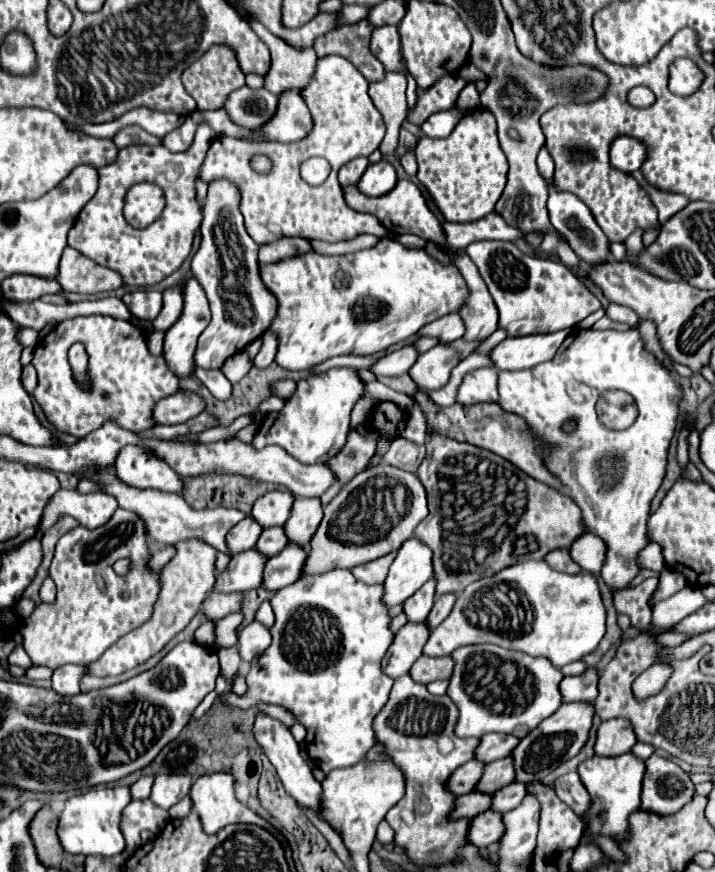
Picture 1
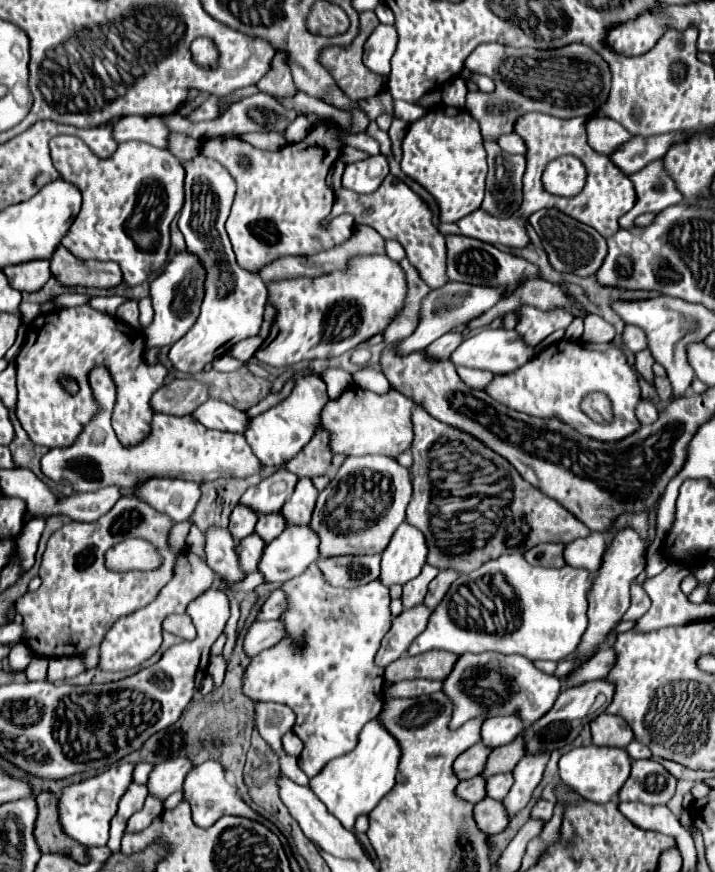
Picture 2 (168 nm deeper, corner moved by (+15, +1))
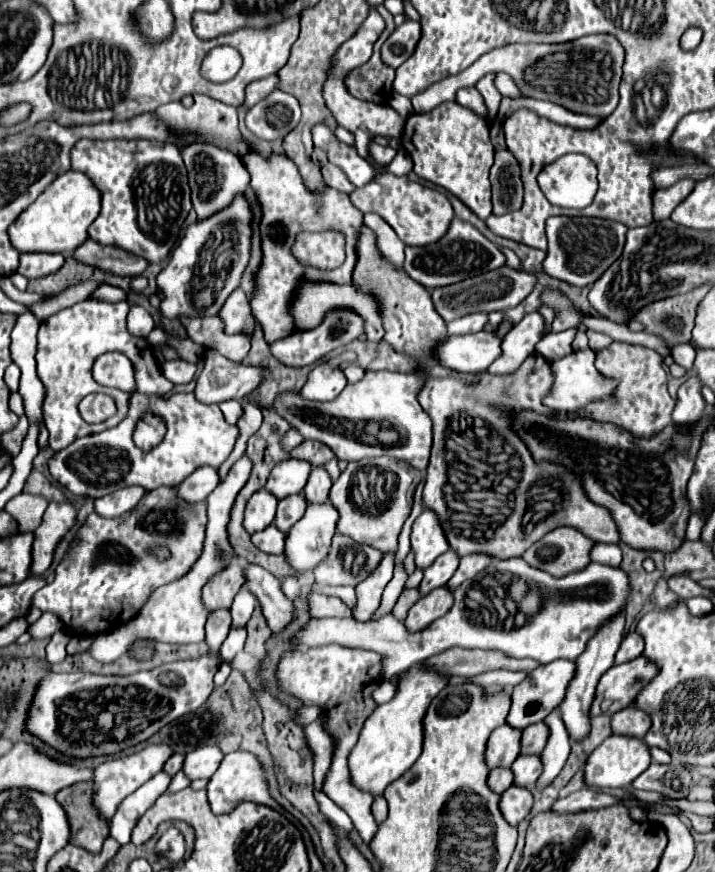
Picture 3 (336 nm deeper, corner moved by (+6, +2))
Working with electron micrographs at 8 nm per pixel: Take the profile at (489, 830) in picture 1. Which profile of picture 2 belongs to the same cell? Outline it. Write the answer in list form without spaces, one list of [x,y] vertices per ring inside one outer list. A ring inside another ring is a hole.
[[[483,798],[475,806],[475,822],[481,828],[481,832],[493,836],[499,834],[507,828],[509,824],[509,814],[505,814],[503,802],[493,802],[493,798]]]

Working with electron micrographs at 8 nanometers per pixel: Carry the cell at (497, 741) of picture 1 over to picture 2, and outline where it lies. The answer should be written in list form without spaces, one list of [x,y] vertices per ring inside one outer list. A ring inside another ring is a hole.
[[[511,714],[509,718],[489,718],[483,722],[481,742],[489,748],[497,748],[509,744],[521,730],[525,730],[525,724],[519,714]]]

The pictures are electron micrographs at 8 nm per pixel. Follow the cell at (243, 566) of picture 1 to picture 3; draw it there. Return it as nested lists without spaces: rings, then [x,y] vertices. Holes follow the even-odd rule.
[[[268,525],[266,529],[252,535],[252,543],[258,545],[260,551],[270,555],[282,555],[284,551],[284,533],[278,531],[274,525]]]

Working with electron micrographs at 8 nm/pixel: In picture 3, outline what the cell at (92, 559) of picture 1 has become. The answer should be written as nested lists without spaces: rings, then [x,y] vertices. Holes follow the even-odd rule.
[[[158,487],[154,491],[146,491],[146,495],[140,499],[140,503],[126,511],[120,517],[106,519],[92,513],[86,523],[76,531],[76,537],[70,541],[62,561],[54,569],[54,581],[44,585],[40,591],[34,593],[32,605],[38,607],[42,613],[54,613],[62,621],[62,629],[68,635],[98,635],[112,631],[138,613],[154,589],[168,585],[176,581],[178,577],[184,577],[192,565],[198,561],[204,549],[204,533],[206,533],[206,503],[202,505],[186,505],[184,501],[178,501],[176,489],[172,487]],[[152,545],[166,545],[172,549],[170,561],[158,563],[154,557],[148,555],[148,549]]]

